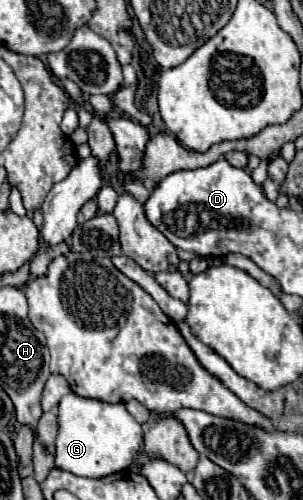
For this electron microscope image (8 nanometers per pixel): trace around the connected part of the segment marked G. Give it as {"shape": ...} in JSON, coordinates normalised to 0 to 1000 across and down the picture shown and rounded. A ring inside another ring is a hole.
{"shape":[[[218,788],[191,820],[185,936],[251,952],[337,956],[416,940],[455,912],[469,892],[469,852],[422,828],[409,808],[356,808],[330,800]]]}

